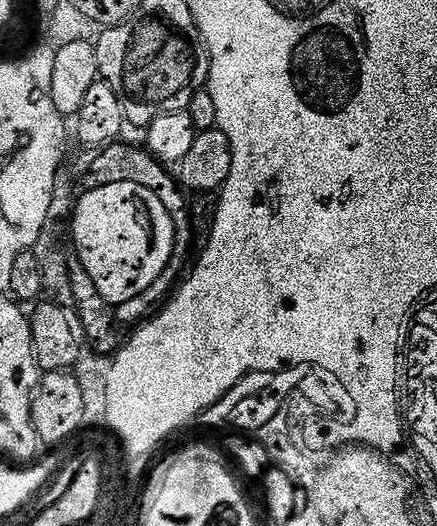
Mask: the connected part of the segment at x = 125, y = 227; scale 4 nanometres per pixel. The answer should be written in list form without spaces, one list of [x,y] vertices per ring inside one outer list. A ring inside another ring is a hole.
[[[104,188],[103,192],[92,192],[84,204],[80,204],[80,216],[76,216],[76,240],[80,240],[80,254],[82,266],[86,273],[93,279],[94,286],[101,298],[111,306],[117,304],[131,305],[132,301],[132,208],[130,202],[130,192],[126,188]]]

